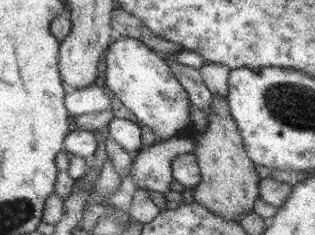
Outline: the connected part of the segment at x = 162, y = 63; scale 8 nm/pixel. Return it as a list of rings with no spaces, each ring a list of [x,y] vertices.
[[[120,37],[110,44],[105,57],[105,85],[124,103],[125,107],[137,116],[138,121],[147,125],[157,139],[168,140],[185,136],[190,130],[195,133],[194,125],[189,119],[188,93],[182,88],[163,56],[157,55],[143,42],[131,37]]]

